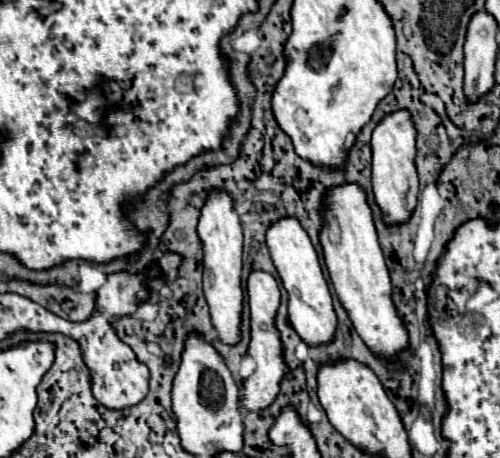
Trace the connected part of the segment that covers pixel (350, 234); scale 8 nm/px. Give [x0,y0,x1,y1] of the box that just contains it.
[318,182,408,358]

